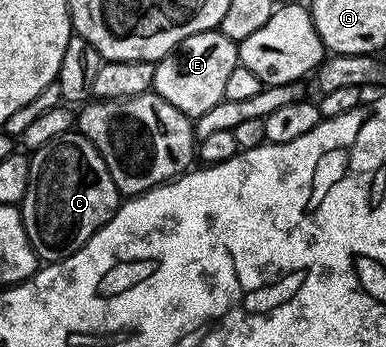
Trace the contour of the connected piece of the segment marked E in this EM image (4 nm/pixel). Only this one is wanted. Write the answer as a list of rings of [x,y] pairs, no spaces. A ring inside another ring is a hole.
[[[209,29],[184,39],[167,57],[155,64],[152,89],[159,97],[172,103],[172,107],[191,119],[197,119],[224,100],[228,75],[232,75],[239,63],[238,45],[218,29]]]

